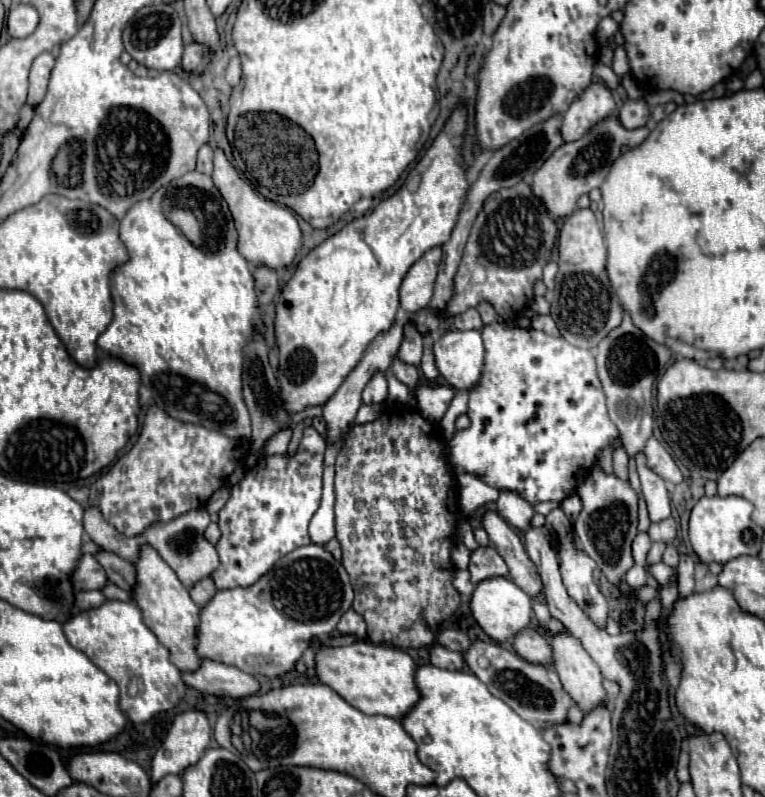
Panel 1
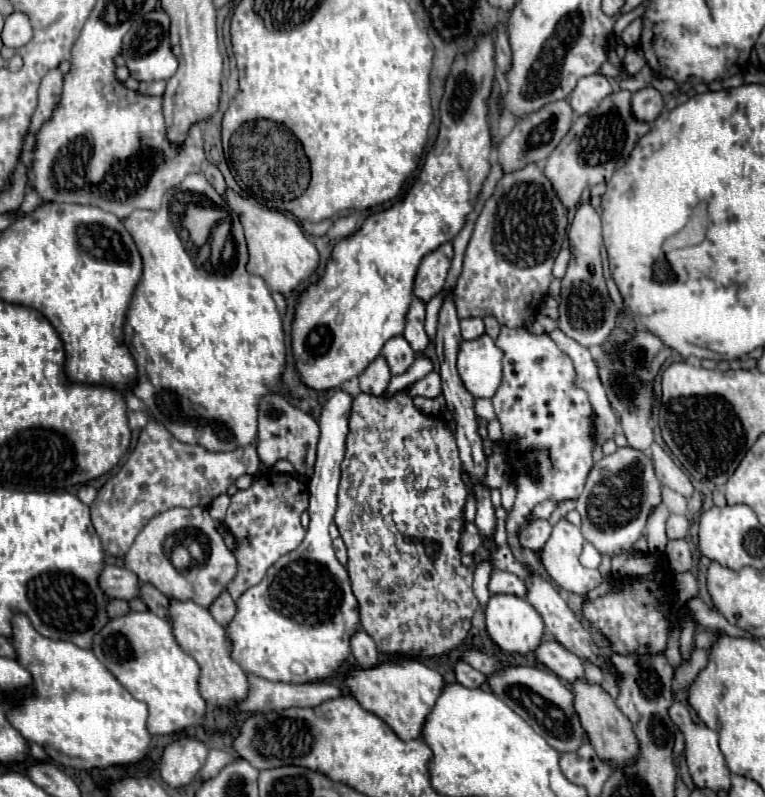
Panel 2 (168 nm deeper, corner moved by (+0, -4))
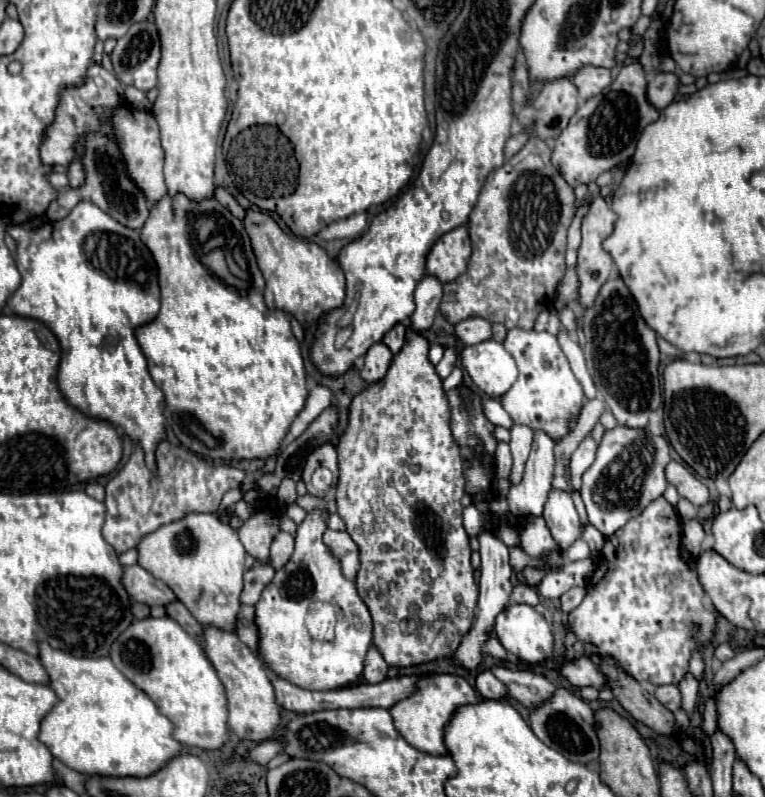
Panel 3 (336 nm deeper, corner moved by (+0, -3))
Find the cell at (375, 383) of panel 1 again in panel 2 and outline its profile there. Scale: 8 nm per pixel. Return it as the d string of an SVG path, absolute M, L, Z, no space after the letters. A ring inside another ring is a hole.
M383 356L375 358L367 370L359 376L359 382L361 382L361 392L365 394L371 394L371 396L381 396L387 388L391 380L391 372L389 372L389 366L385 362Z

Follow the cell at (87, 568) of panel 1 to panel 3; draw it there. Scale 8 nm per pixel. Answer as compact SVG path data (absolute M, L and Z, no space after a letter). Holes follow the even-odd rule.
M139 565L125 567L123 581L125 587L129 589L129 595L137 603L145 603L153 607L153 605L171 605L177 601L175 593L161 579L155 579L149 571L145 571Z

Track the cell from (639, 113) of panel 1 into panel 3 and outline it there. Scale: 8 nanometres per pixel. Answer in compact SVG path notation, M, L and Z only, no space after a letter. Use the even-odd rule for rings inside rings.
M655 73L647 85L649 103L657 109L665 109L679 89L679 77L675 73Z

